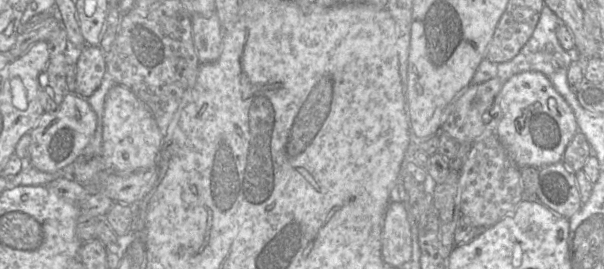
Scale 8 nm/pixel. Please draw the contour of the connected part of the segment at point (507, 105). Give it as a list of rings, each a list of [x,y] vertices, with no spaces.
[[[527,71],[509,78],[502,84],[500,107],[503,116],[495,135],[520,169],[529,166],[540,169],[562,161],[578,125],[571,107],[544,74]]]

